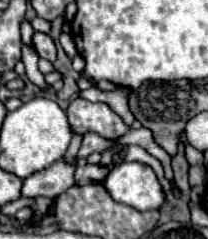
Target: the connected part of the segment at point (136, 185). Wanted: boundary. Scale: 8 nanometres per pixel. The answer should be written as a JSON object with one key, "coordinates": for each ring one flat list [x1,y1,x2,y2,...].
{"coordinates":[[120,162,110,170,104,186,116,202,132,206,140,212,160,210,166,202,166,192,148,164]]}

